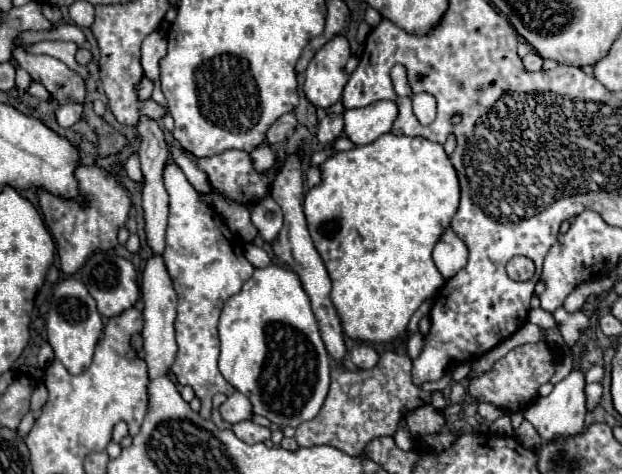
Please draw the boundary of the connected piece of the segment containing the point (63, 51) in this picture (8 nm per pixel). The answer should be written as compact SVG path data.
M45 41L45 43L39 43L39 45L29 47L27 51L51 55L51 57L55 57L55 59L63 61L67 67L75 69L75 71L77 71L81 77L85 77L85 79L87 79L87 75L89 75L89 73L87 73L87 67L79 67L79 65L77 65L77 61L75 61L77 43L73 43L73 41L69 41L69 43L49 43L49 41Z

